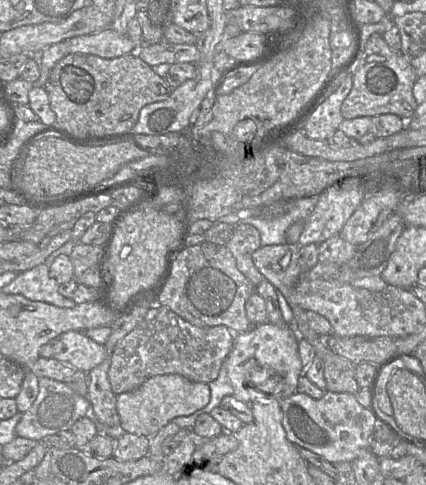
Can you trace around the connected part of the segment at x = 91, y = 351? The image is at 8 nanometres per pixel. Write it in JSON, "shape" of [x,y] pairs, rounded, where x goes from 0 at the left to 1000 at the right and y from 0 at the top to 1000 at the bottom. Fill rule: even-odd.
{"shape":[[[157,682],[138,697],[127,738],[192,767],[209,769],[251,738],[246,711],[223,705],[192,682]]]}

